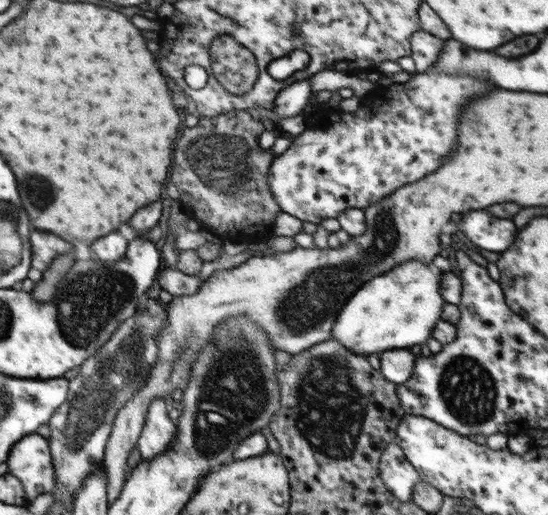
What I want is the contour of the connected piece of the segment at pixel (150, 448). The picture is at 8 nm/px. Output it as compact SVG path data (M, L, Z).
M156 398L148 408L146 423L138 442L142 460L152 460L172 446L176 426L168 416L164 399Z

